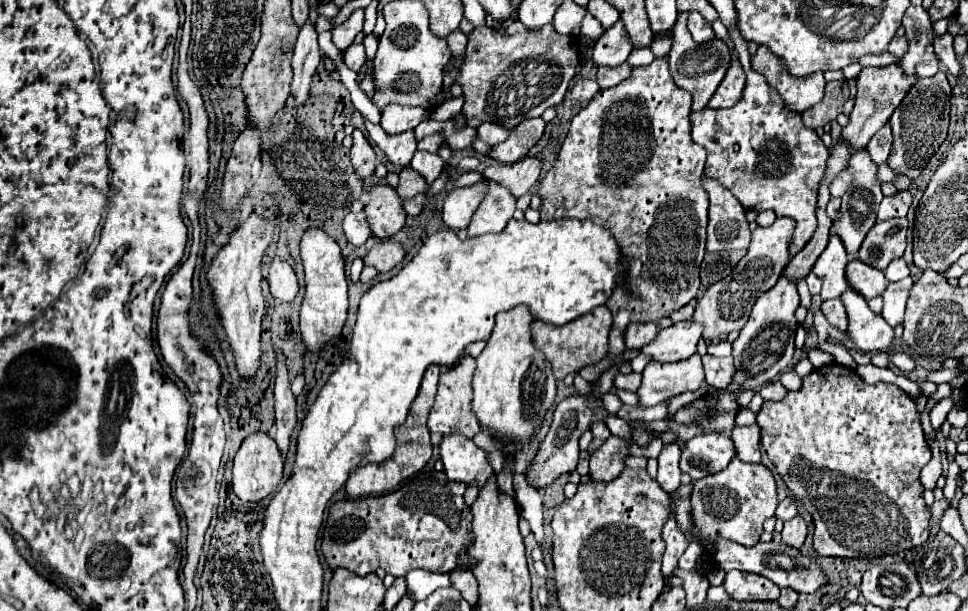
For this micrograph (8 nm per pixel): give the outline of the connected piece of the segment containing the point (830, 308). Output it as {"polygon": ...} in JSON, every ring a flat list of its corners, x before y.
{"polygon":[[838,298,838,300,830,300,830,302,822,302,822,312,824,312,824,316,826,316,826,320,834,326,834,328,838,328,838,330,846,330,846,326,848,326,848,320,846,320,846,310,844,310,844,304,842,304,842,300]]}

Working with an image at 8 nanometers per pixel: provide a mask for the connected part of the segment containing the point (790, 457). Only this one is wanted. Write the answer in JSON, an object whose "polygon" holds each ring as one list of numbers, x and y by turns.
{"polygon":[[830,364,804,376,800,390,788,390,778,402,764,402,758,412,758,426,762,428,762,448,788,490,812,516,818,554,878,558,928,540,930,510,922,500,924,488,918,476,932,454,924,440,916,402,904,390,892,384,866,384,852,368]]}

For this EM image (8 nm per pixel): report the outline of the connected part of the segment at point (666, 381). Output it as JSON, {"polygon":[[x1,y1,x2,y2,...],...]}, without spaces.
{"polygon":[[700,354,672,364,650,362,642,372,642,386,638,388,640,406,656,406,676,394,698,390,702,384,704,370]]}

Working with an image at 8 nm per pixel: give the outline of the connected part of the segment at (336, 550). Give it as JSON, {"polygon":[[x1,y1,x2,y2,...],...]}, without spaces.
{"polygon":[[420,472,400,484,394,492,384,496,368,496,358,500,340,500,334,502,328,510,326,528,322,534,322,552,330,568,348,568,358,576,366,576,376,572,378,568,386,570,392,576,406,576,414,568,442,572,448,574,456,566,470,568,470,558,466,556,466,548,472,542,472,512,464,504,466,486,456,480,448,480,444,472]]}

